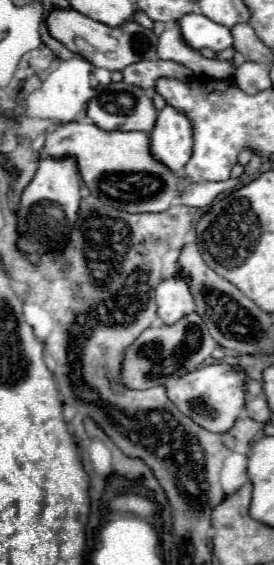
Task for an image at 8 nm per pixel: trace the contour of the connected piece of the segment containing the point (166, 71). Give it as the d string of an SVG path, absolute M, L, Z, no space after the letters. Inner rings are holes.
M141 60L135 64L129 64L121 70L123 82L139 86L143 90L151 90L155 86L155 80L161 76L171 76L177 80L191 80L193 72L177 62L167 60Z

